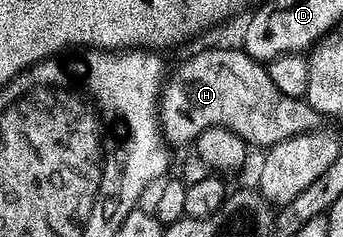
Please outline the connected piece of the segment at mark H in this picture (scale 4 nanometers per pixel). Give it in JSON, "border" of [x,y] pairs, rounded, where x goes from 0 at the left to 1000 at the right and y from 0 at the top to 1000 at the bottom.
{"border":[[[706,203],[685,207],[592,207],[534,257],[510,295],[496,295],[478,338],[475,384],[464,401],[464,536],[475,549],[475,591],[490,616],[554,616],[609,536],[656,536],[691,553],[723,616],[767,612],[787,620],[845,578],[880,561],[904,561],[933,540],[936,485],[898,426],[878,409],[831,401],[831,384],[808,371],[808,350],[784,333],[770,262],[741,257]]]}

